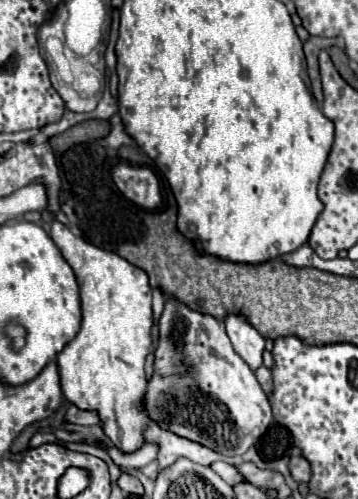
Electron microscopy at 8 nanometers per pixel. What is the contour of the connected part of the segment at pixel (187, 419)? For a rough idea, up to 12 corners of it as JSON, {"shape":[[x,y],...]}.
{"shape":[[169,295],[143,397],[227,457],[273,417],[223,323]]}

